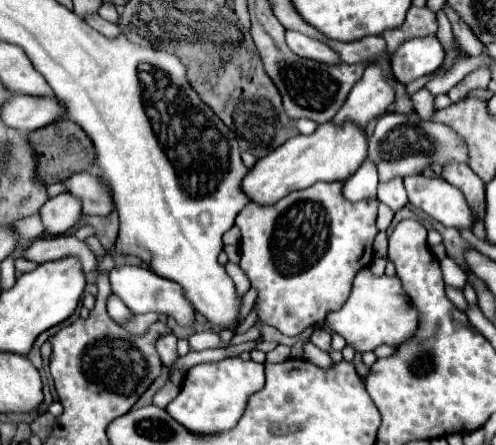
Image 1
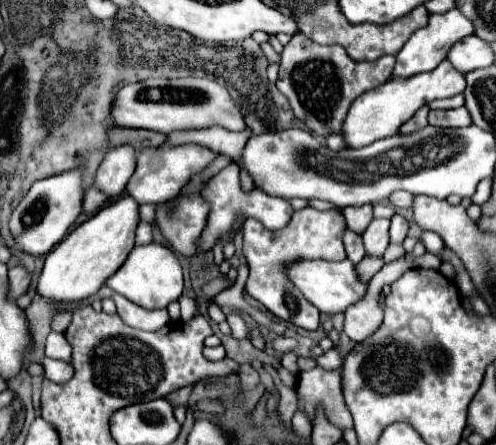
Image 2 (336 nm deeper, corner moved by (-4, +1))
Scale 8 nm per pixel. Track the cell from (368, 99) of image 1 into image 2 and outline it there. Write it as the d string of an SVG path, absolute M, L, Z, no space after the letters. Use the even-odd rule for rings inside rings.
M450 10L446 14L430 14L428 24L424 28L416 30L412 34L412 38L404 44L404 48L396 54L396 66L394 66L392 76L408 78L408 76L436 68L442 60L446 60L450 46L460 42L462 38L466 38L470 34L474 34L474 26L468 18L464 18L464 14L460 14L460 10Z

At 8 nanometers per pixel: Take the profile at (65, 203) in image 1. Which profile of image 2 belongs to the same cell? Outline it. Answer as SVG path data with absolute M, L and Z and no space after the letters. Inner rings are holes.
M128 144L116 146L108 150L104 162L100 164L96 174L96 186L104 190L110 198L120 196L124 192L124 186L128 184L128 178L132 178L134 170L136 170L134 148Z

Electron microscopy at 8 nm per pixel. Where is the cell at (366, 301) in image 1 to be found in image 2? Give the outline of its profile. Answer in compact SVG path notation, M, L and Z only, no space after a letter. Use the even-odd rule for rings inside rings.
M346 258L342 262L328 262L328 260L296 260L286 268L288 278L292 284L310 300L320 312L336 314L346 312L348 306L356 304L366 294L366 284L358 280L354 264Z

